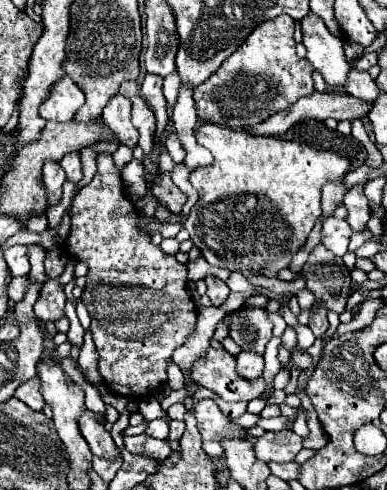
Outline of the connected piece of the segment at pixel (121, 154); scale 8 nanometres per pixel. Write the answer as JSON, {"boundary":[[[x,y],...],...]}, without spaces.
{"boundary":[[[119,145],[119,149],[113,153],[113,157],[115,157],[115,161],[117,161],[117,167],[119,167],[119,171],[133,159],[133,149],[129,149],[129,147],[125,147],[125,145]]]}

